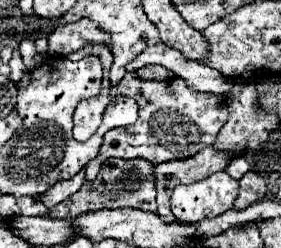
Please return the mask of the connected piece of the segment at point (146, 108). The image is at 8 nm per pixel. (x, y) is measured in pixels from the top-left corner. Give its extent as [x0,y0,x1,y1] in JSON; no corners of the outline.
[86,73,228,180]

